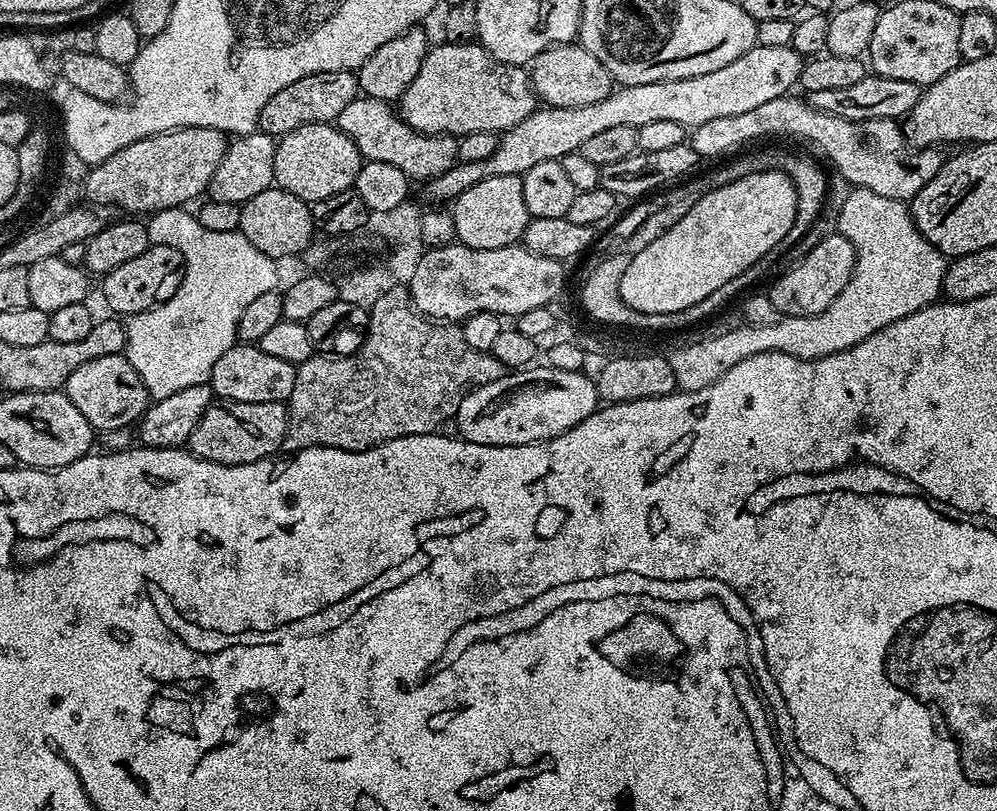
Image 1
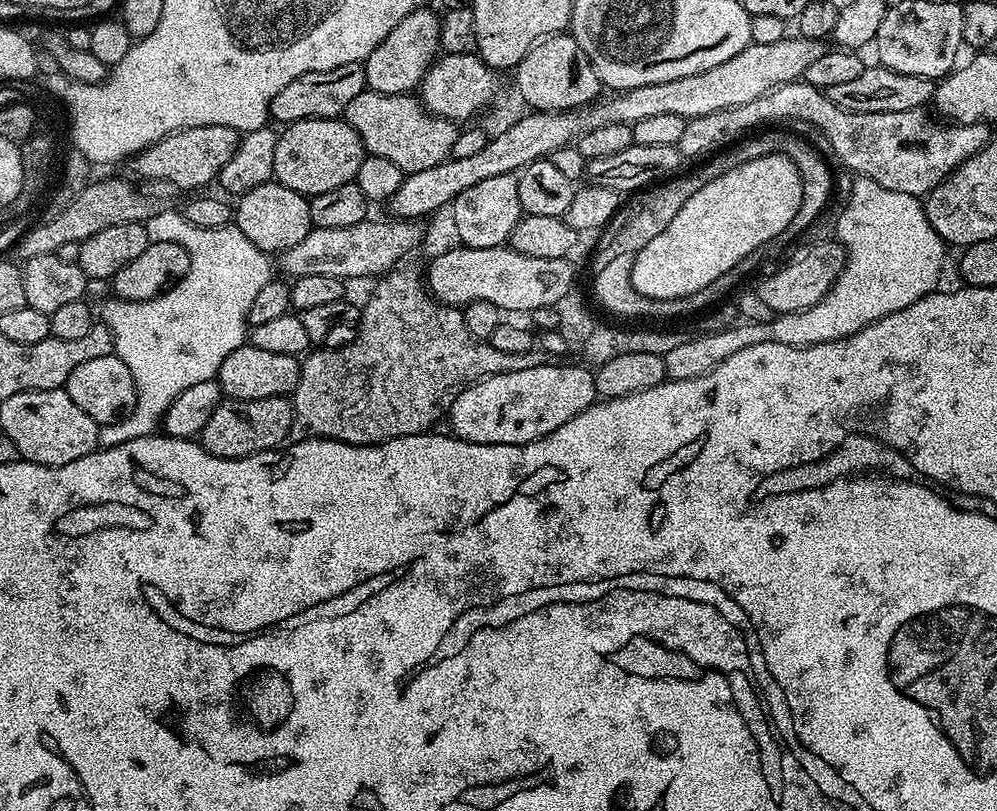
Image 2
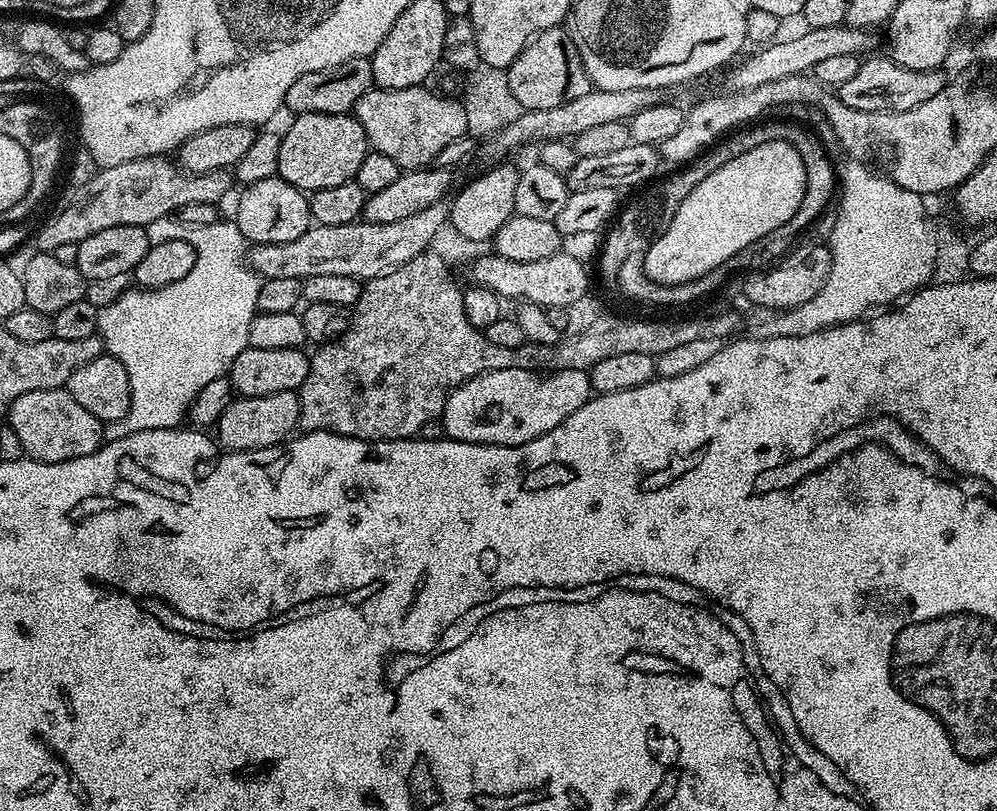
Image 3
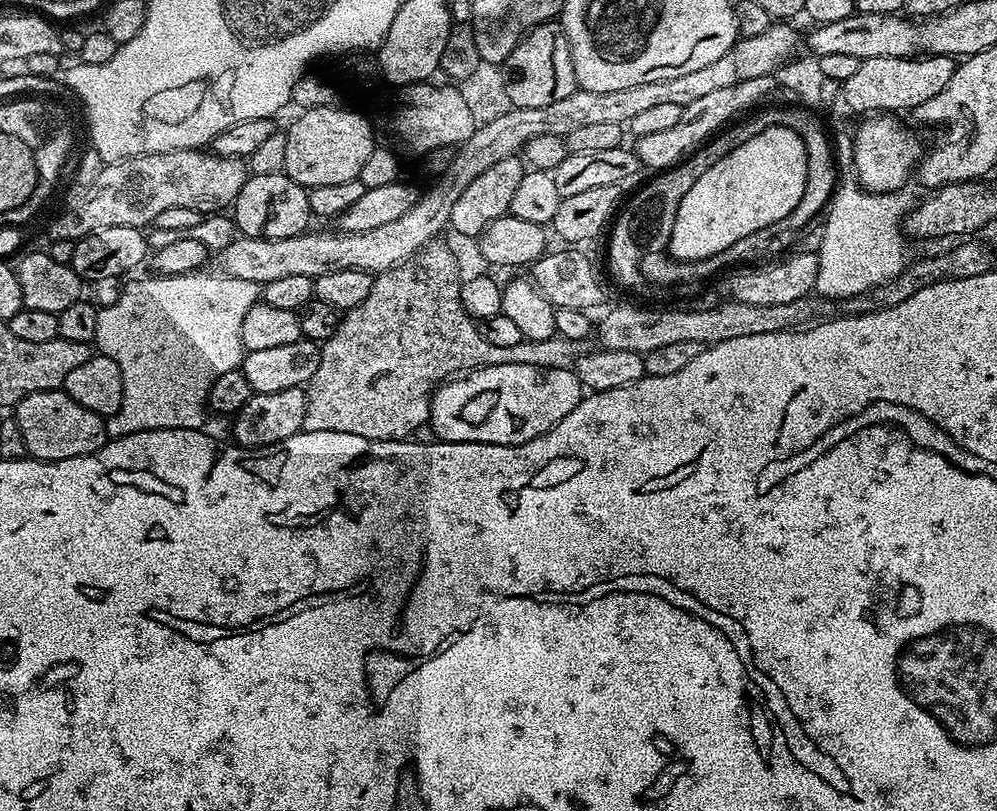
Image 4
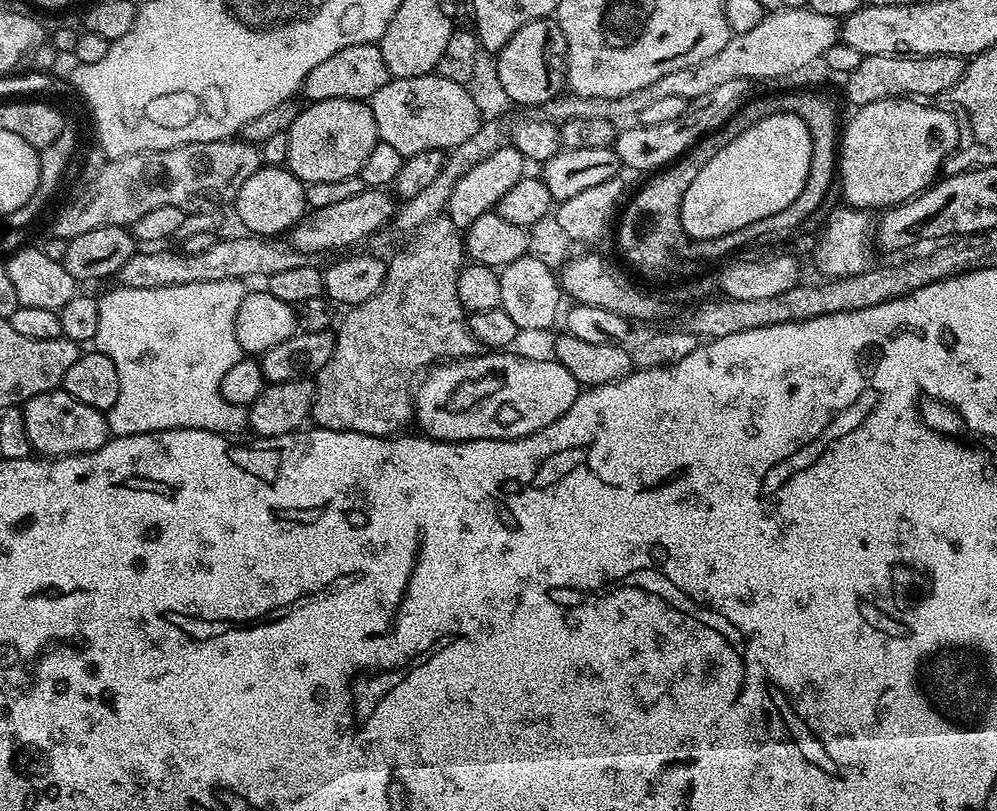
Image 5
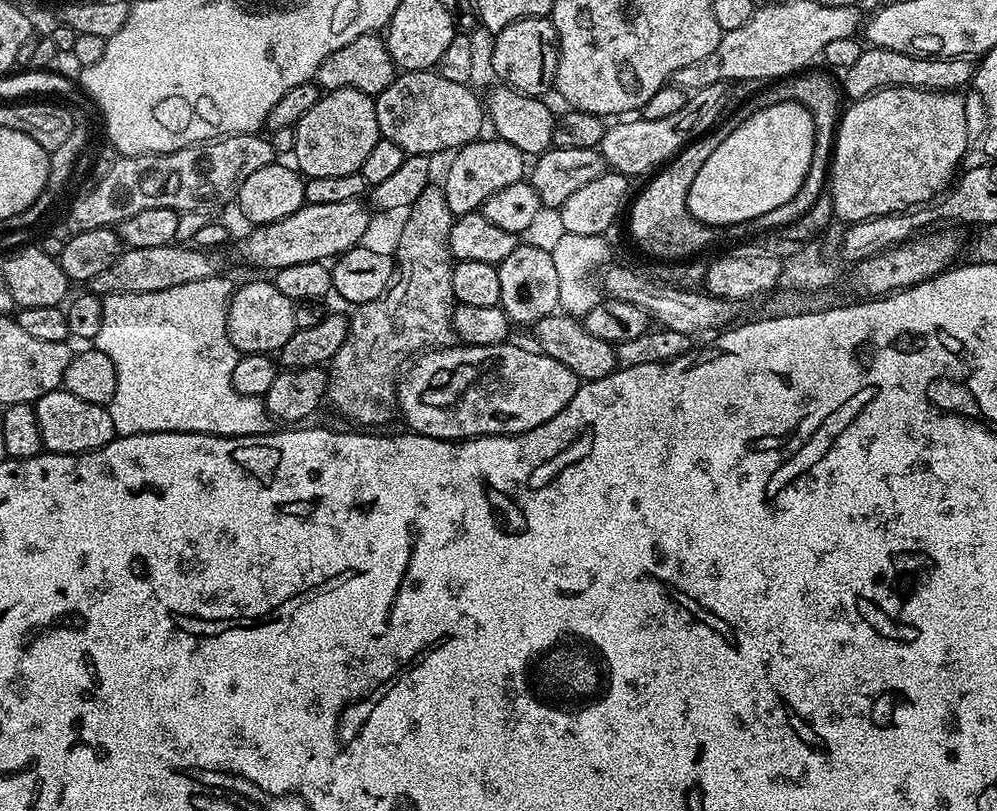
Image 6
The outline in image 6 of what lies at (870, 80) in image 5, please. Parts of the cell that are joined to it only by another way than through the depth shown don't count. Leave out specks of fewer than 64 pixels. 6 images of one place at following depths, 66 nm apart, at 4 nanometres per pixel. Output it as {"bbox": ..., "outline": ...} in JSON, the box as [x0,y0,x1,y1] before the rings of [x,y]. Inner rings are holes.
{"bbox":[842,47,969,101],"outline":[[[865,47],[854,66],[843,69],[842,92],[849,101],[861,100],[883,88],[927,88],[930,92],[950,92],[964,80],[969,61],[964,58],[921,58],[898,54],[885,48]]]}

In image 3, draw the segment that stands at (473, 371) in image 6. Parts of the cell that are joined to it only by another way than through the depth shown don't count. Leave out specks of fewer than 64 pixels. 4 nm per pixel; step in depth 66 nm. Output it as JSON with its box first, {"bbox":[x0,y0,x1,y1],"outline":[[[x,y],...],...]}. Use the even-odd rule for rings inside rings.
{"bbox":[443,368,593,444],"outline":[[[511,368],[484,372],[447,393],[443,435],[471,444],[525,444],[558,426],[593,395],[588,372],[562,370],[551,374]]]}

